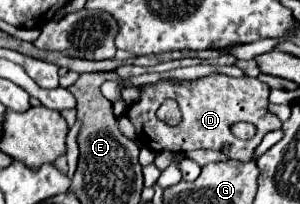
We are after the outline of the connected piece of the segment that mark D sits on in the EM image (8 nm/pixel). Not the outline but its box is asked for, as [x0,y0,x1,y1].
[127,75,281,161]

